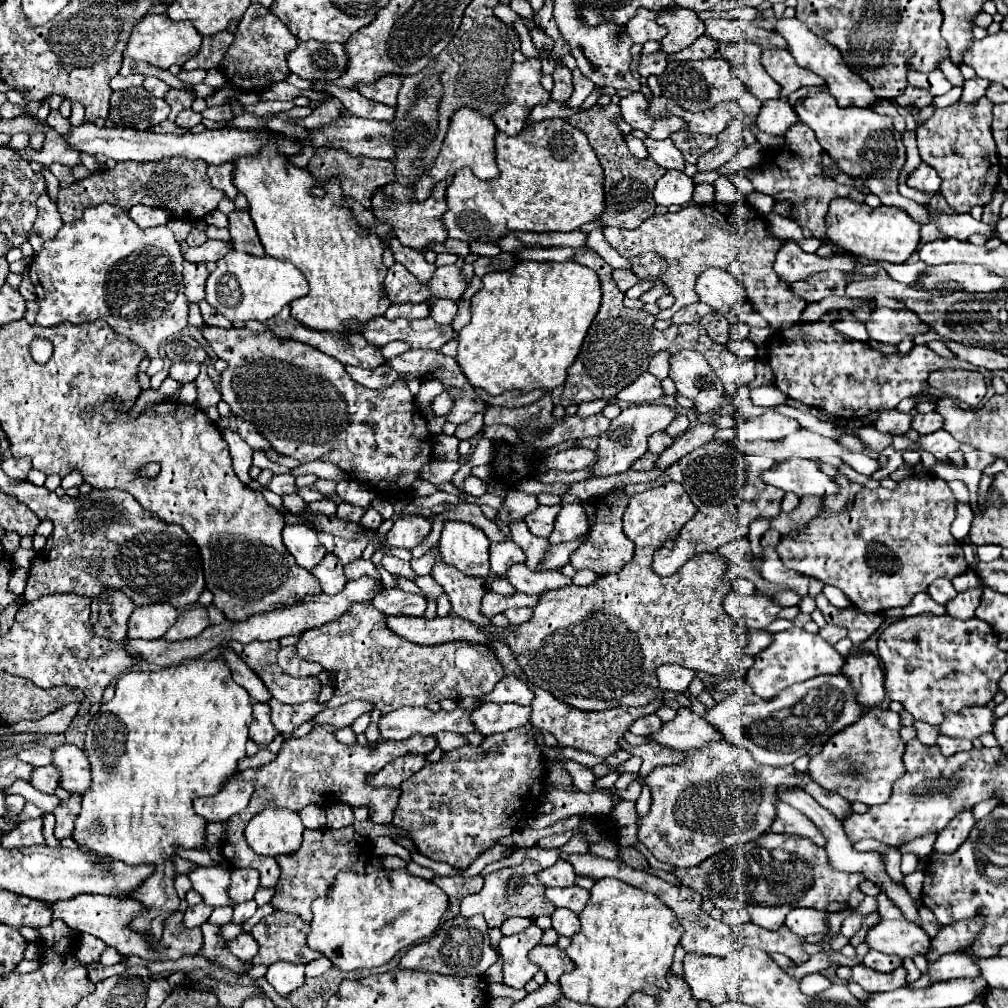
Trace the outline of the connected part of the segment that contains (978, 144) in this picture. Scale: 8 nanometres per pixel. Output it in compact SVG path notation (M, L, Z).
M986 97L976 103L958 101L950 107L936 109L934 115L916 129L920 157L942 177L940 193L958 213L968 213L974 205L986 205L998 187L1000 163L990 131L992 107Z

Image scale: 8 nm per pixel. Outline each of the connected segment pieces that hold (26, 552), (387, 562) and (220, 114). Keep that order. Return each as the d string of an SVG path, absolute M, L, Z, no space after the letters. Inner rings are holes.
M19 546L14 554L13 560L19 567L30 568L32 559L36 557L33 549L25 549Z
M384 557L382 559L382 567L386 567L392 575L402 575L402 577L408 577L408 579L414 579L416 573L412 571L410 563L408 561L402 561L398 557Z
M218 105L218 107L208 107L202 111L202 115L206 119L212 119L212 121L232 121L232 113L230 113L230 105Z

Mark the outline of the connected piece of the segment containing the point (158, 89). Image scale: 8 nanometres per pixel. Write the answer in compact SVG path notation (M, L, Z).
M146 77L142 87L144 87L148 93L152 93L154 97L162 97L162 99L168 95L168 89L170 89L170 87L168 87L164 81L160 81L158 77Z

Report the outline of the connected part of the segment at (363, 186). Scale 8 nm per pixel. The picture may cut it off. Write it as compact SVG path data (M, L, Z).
M316 149L308 167L320 179L328 177L328 175L338 175L338 179L342 181L344 195L348 195L352 201L364 205L366 209L372 207L370 197L376 193L376 189L384 187L384 185L388 185L396 179L396 167L394 167L392 161L370 159L370 157L348 157L344 153L344 149Z

